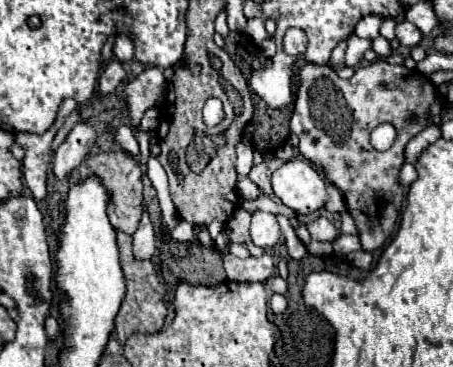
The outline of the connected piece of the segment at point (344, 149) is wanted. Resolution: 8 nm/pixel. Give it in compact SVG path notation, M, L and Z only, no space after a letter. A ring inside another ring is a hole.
M383 59L359 67L351 79L339 79L329 65L309 63L299 71L299 79L301 85L297 89L295 111L291 117L291 131L299 137L299 151L313 165L319 165L325 173L325 179L343 193L347 209L359 229L361 247L365 251L379 249L391 235L397 213L403 203L403 185L399 181L399 169L405 163L405 145L411 137L431 125L429 109L437 101L437 89L429 81L429 77L421 75L419 71L409 71L403 65L391 65ZM409 113L415 113L417 121L411 121ZM381 123L391 123L397 129L397 139L393 147L383 153L373 149L373 145L369 143L371 131Z

